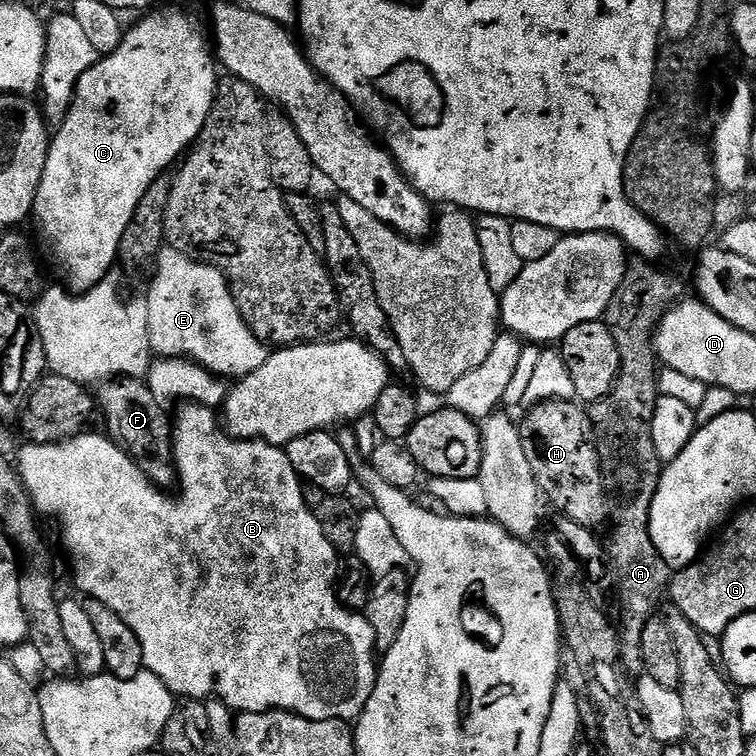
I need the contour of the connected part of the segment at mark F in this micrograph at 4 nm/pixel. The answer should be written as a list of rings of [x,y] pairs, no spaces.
[[[117,378],[101,383],[94,392],[98,405],[99,415],[102,417],[102,424],[106,429],[106,435],[109,440],[114,441],[127,456],[133,460],[142,470],[142,474],[146,474],[146,478],[150,478],[150,482],[155,484],[161,490],[172,490],[177,487],[178,477],[176,475],[176,452],[172,448],[172,429],[173,421],[166,413],[165,405],[158,402],[158,398],[154,398],[154,394],[150,394],[147,383],[140,378]]]

